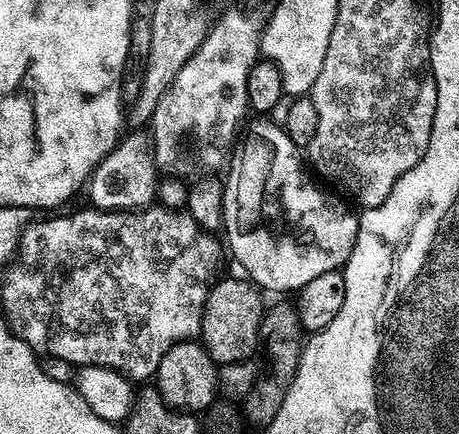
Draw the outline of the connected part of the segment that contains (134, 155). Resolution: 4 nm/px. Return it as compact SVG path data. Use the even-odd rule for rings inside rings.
M136 131L133 135L128 134L117 146L116 150L100 164L92 173L90 182L87 184L86 192L92 198L91 206L97 211L119 211L136 213L141 209L147 209L157 202L158 199L158 168L156 165L156 154L152 152L152 140L147 134Z

